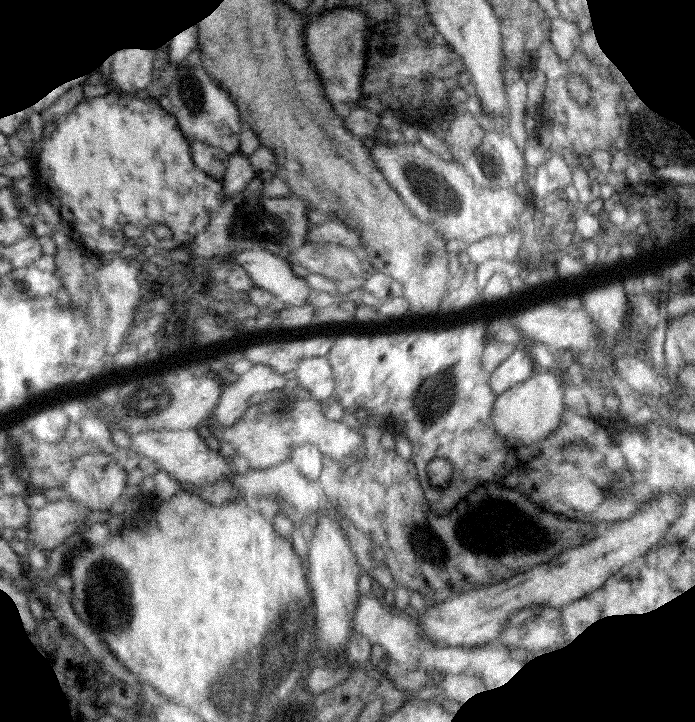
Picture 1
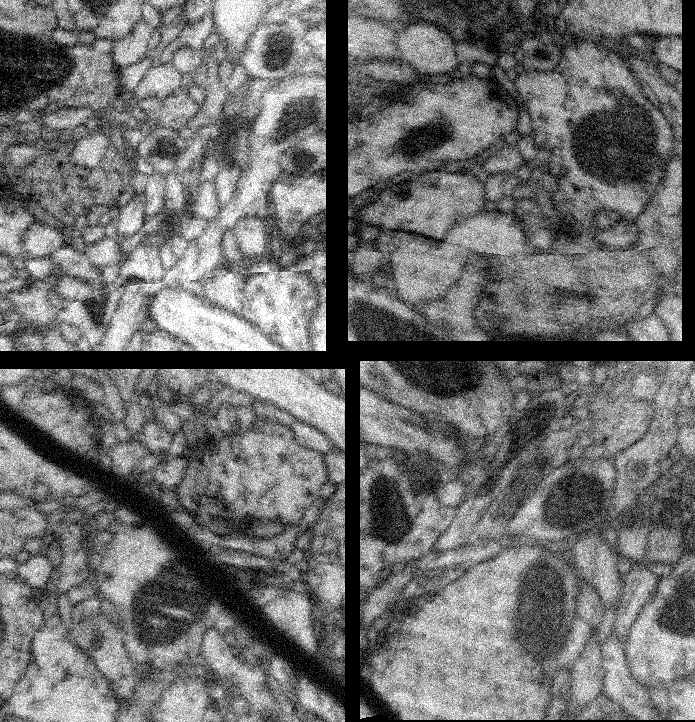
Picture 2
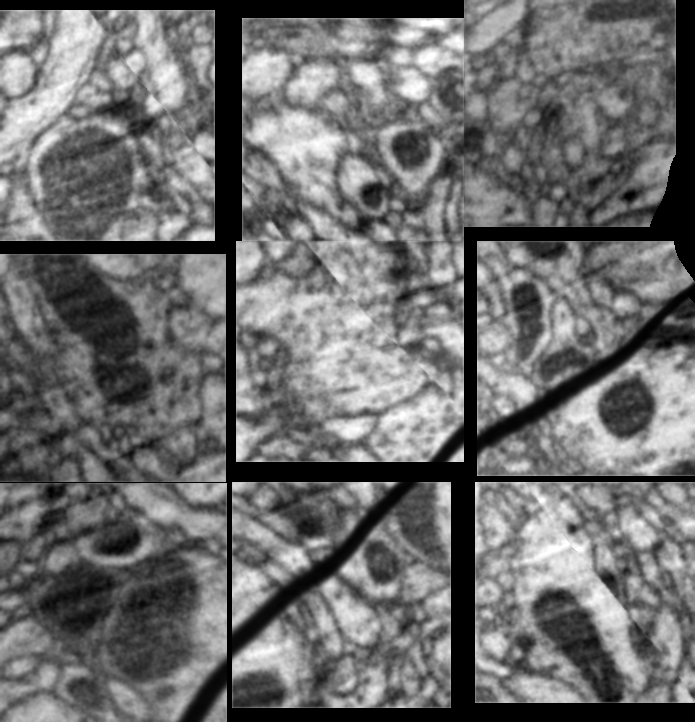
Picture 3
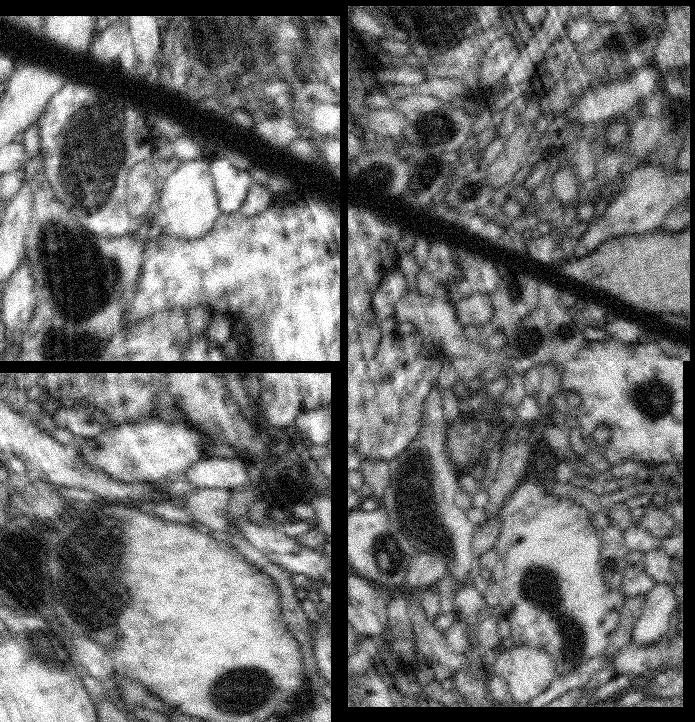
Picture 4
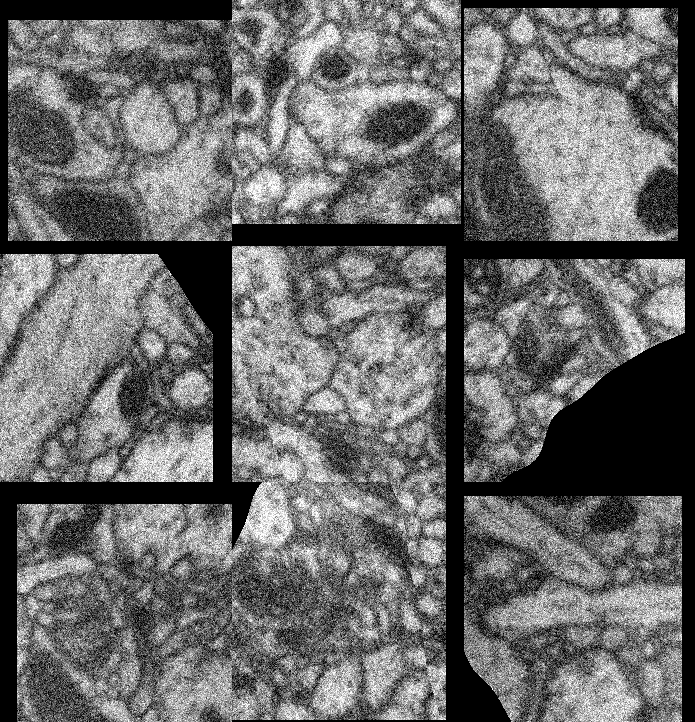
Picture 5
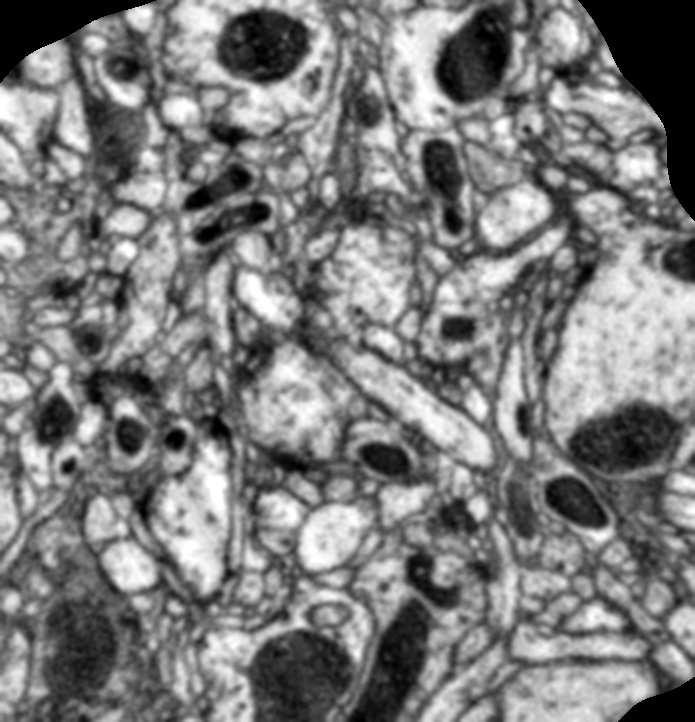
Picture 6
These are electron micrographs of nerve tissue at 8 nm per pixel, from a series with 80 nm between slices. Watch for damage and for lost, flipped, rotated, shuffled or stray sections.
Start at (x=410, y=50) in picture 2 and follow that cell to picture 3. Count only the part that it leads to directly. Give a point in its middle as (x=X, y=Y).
(x=257, y=73)

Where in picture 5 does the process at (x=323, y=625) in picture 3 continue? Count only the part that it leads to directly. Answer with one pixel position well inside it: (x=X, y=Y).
(x=501, y=420)

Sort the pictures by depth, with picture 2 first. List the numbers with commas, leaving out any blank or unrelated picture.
2, 6, 3, 4, 5, 1

